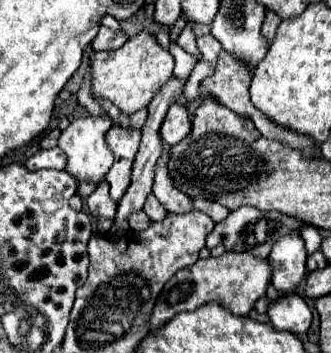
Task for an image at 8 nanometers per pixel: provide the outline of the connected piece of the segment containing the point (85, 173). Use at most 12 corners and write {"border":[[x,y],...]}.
{"border":[[80,117],[58,147],[76,181],[100,185],[114,157],[104,135],[112,119]]}

